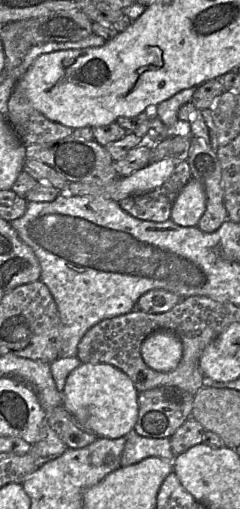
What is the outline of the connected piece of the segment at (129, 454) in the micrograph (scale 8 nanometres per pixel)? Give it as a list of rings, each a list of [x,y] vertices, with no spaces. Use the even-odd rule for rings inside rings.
[[[134,431],[130,432],[121,455],[121,466],[128,467],[149,457],[173,461],[175,457],[170,439],[147,438]]]

